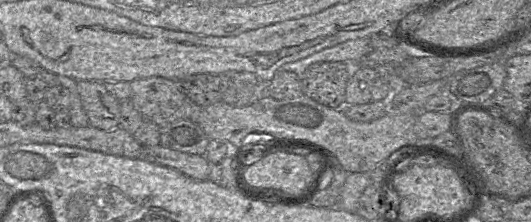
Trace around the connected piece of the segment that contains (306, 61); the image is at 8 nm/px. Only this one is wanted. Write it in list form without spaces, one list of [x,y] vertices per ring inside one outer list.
[[[370,38],[349,40],[298,61],[287,63],[280,70],[294,72],[299,76],[310,65],[319,62],[345,62],[351,65],[360,65],[362,59],[371,51]]]

